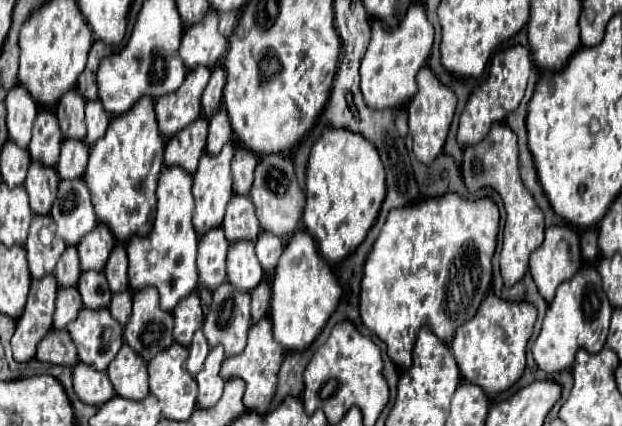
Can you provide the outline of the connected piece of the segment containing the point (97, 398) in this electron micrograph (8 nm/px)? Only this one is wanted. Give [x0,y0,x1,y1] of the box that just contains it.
[73,362,115,406]

